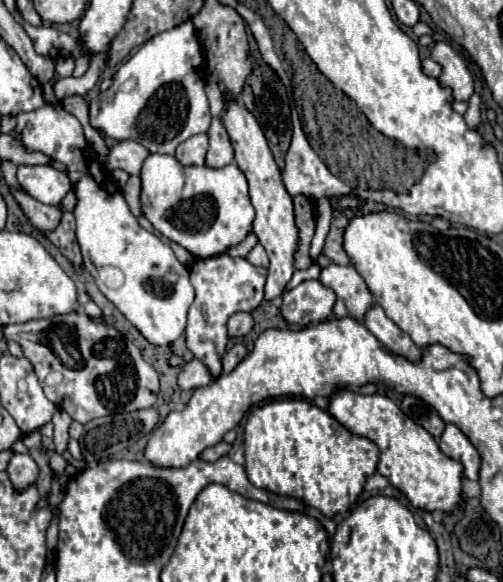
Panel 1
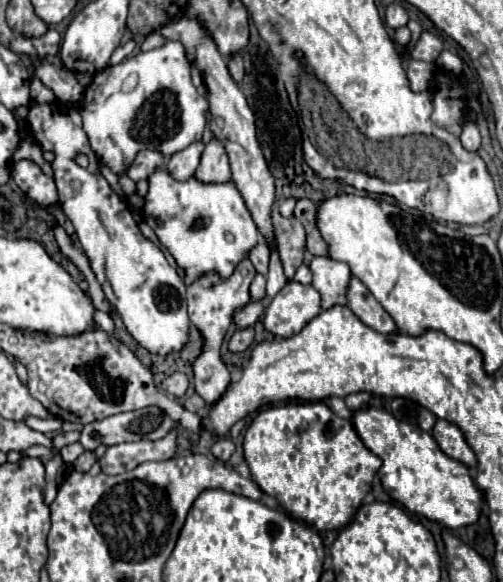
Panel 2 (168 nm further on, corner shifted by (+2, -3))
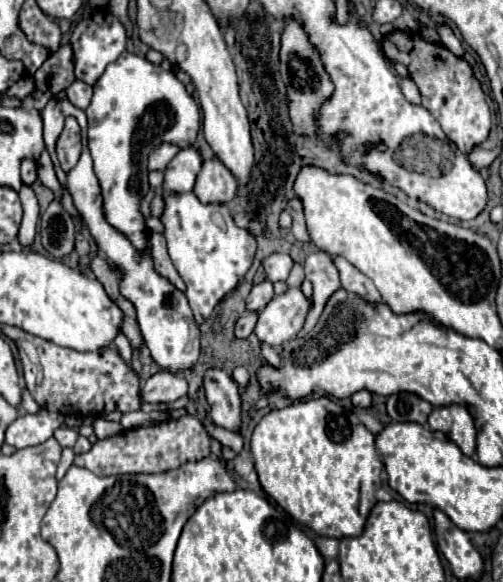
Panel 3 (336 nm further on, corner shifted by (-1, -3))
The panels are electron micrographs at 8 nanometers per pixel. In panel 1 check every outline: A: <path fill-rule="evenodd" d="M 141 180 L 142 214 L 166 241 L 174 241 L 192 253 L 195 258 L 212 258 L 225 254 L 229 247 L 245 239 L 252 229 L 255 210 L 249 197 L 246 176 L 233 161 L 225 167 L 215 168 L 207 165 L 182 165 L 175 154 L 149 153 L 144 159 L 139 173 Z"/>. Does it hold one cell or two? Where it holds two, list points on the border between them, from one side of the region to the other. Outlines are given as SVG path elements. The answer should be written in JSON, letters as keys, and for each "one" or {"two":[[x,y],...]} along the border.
{"A":"one"}

